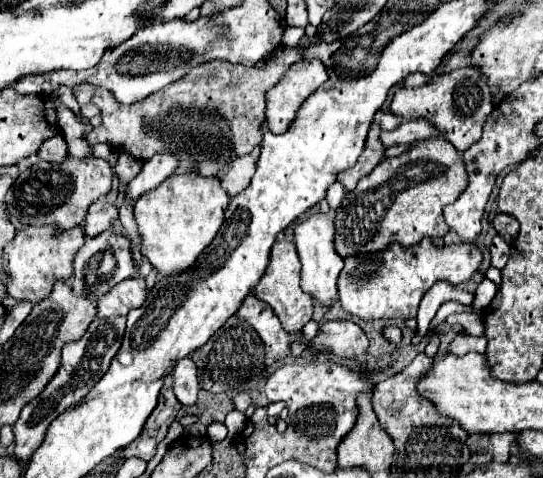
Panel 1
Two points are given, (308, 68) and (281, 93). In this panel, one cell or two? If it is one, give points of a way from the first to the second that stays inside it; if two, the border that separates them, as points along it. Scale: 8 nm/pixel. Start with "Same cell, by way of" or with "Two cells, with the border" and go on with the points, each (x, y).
Same cell, by way of (299, 84)

